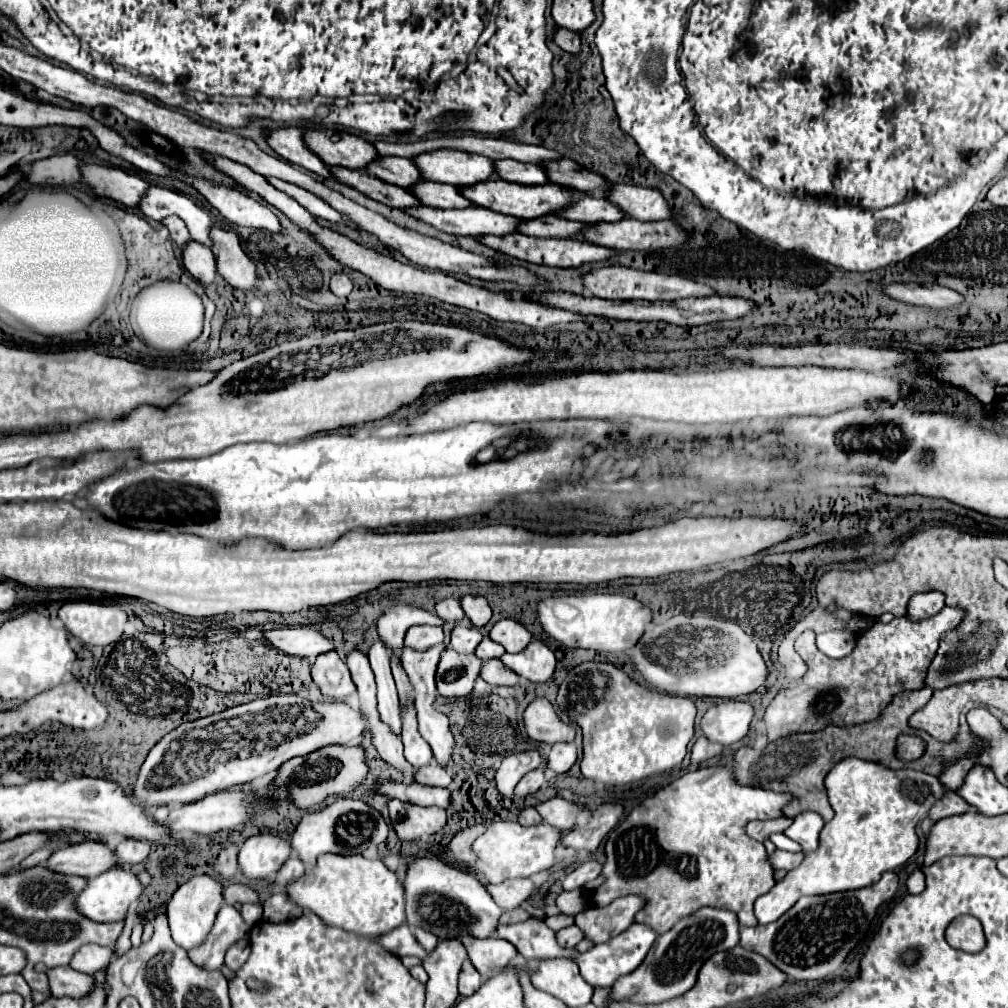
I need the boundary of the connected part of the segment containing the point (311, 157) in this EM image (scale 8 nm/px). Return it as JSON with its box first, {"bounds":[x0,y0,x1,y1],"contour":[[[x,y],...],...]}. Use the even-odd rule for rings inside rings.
{"bounds":[267,126,333,178],"contour":[[[293,126],[273,130],[273,132],[269,132],[267,142],[285,162],[311,170],[323,178],[333,178],[329,166],[315,152],[311,152],[307,148],[307,144],[303,140],[303,130],[293,128]]]}

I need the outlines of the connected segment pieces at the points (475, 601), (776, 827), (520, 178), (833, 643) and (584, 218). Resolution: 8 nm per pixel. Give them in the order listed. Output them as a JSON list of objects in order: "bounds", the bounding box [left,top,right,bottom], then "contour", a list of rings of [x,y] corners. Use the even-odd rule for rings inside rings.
[{"bounds":[461,594,491,628],"contour":[[[465,594],[461,598],[461,606],[465,616],[471,620],[473,626],[483,628],[489,620],[491,620],[491,606],[487,602],[485,596],[473,596],[473,594]]]},{"bounds":[745,816,793,842],"contour":[[[781,816],[781,818],[777,818],[777,820],[751,820],[747,826],[745,826],[745,832],[747,832],[747,836],[749,838],[753,838],[753,840],[757,840],[757,842],[763,842],[763,840],[767,840],[769,838],[769,834],[773,834],[773,832],[783,832],[789,824],[791,824],[793,820],[791,818],[785,818],[785,816]]]},{"bounds":[497,160,547,186],"contour":[[[497,160],[497,174],[507,180],[507,182],[515,182],[515,184],[533,184],[533,186],[541,186],[547,184],[547,172],[543,166],[537,164],[523,164],[523,162],[515,162],[515,160]]]},{"bounds":[817,628,861,658],"contour":[[[837,628],[831,632],[817,634],[817,648],[829,658],[843,658],[853,652],[859,636],[861,636],[859,632],[853,632],[847,628]]]},{"bounds":[561,194,629,224],"contour":[[[585,194],[577,200],[577,206],[573,206],[573,210],[565,210],[565,214],[561,214],[561,218],[597,224],[597,222],[619,222],[629,216],[619,206],[609,202],[607,198]]]}]

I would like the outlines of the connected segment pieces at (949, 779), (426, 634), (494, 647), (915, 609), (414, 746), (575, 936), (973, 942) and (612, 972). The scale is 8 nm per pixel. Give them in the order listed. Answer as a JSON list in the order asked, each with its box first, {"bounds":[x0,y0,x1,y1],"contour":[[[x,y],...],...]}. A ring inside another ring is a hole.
[{"bounds":[941,758,969,790],"contour":[[[967,758],[957,760],[945,768],[945,772],[941,774],[941,782],[945,782],[949,790],[957,790],[963,784],[967,772],[969,772],[969,760]]]},{"bounds":[405,626,445,650],"contour":[[[411,626],[405,634],[405,646],[411,646],[415,650],[425,650],[433,644],[443,642],[445,634],[441,626]]]},{"bounds":[475,636,505,660],"contour":[[[485,636],[485,638],[481,640],[481,644],[477,646],[477,650],[475,650],[475,656],[477,656],[477,658],[481,658],[481,660],[501,658],[503,654],[505,654],[505,650],[503,650],[497,642],[493,642],[489,636]]]},{"bounds":[907,590,945,620],"contour":[[[937,590],[921,592],[909,600],[907,616],[913,620],[929,618],[929,616],[935,616],[943,606],[945,606],[945,594],[943,592],[937,592]]]},{"bounds":[401,708,433,768],"contour":[[[405,708],[403,714],[403,732],[401,732],[401,740],[405,746],[405,758],[413,768],[423,768],[427,764],[433,762],[433,752],[429,750],[429,744],[421,738],[419,730],[417,730],[417,718],[413,708]]]},{"bounds":[557,924,585,948],"contour":[[[573,924],[573,926],[569,926],[569,928],[563,928],[563,930],[559,930],[557,932],[557,942],[561,944],[561,946],[567,946],[567,948],[573,948],[573,946],[577,946],[581,940],[585,938],[585,934]]]},{"bounds":[947,916,985,952],"contour":[[[959,916],[947,928],[947,942],[963,952],[979,952],[985,948],[981,922],[975,916]]]},{"bounds":[571,922,659,988],"contour":[[[635,922],[635,924],[631,924],[625,932],[621,932],[619,936],[611,938],[611,940],[605,942],[605,944],[597,944],[597,946],[593,946],[593,948],[587,950],[587,952],[577,952],[577,950],[573,950],[571,958],[573,958],[575,964],[579,966],[581,976],[583,976],[591,986],[595,986],[595,988],[597,988],[597,986],[609,988],[609,986],[615,984],[617,978],[633,972],[633,970],[643,962],[643,958],[647,956],[649,948],[651,948],[653,942],[657,940],[657,936],[659,936],[659,934],[657,934],[651,926]]]}]

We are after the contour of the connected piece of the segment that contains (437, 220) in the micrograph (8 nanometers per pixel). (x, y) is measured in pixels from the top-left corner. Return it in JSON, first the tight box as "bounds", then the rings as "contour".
{"bounds":[405,206,521,236],"contour":[[[417,206],[417,210],[405,210],[415,218],[435,226],[441,232],[449,232],[455,236],[507,236],[519,230],[521,220],[505,214],[497,214],[493,210],[437,210],[431,206]]]}

